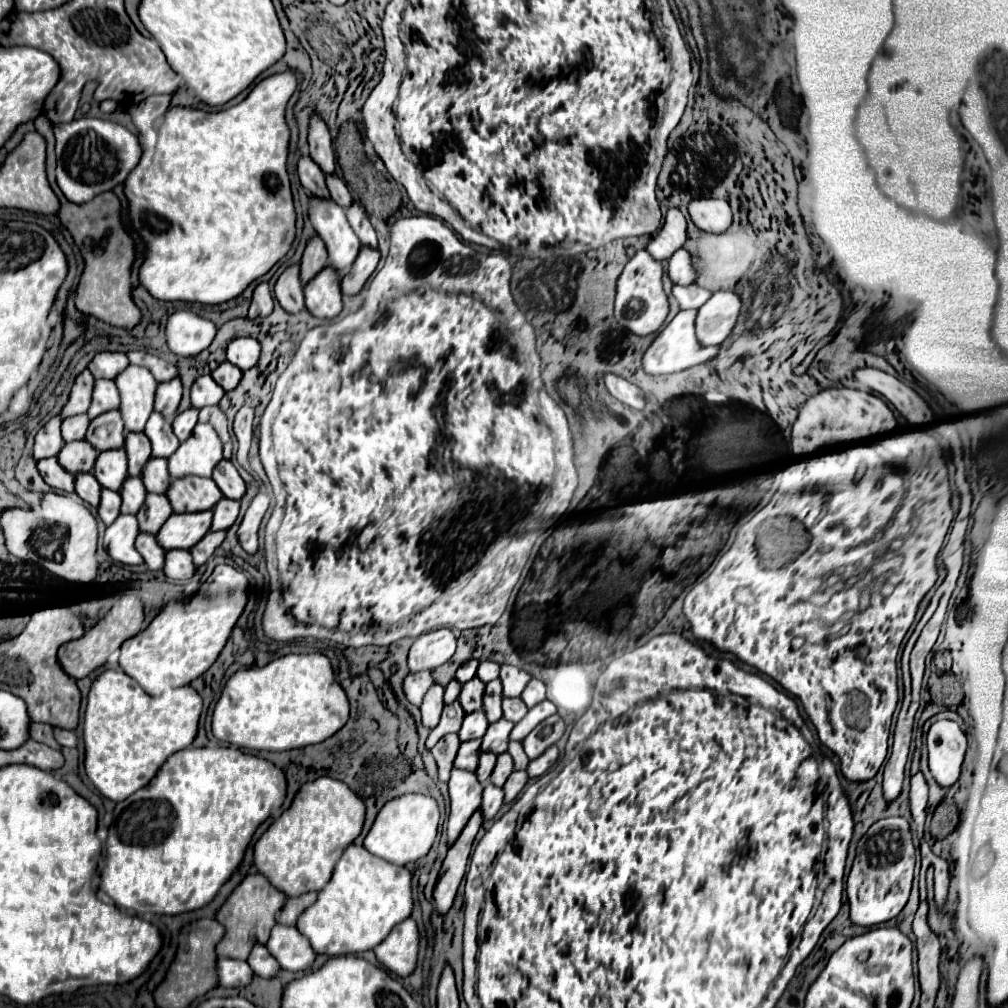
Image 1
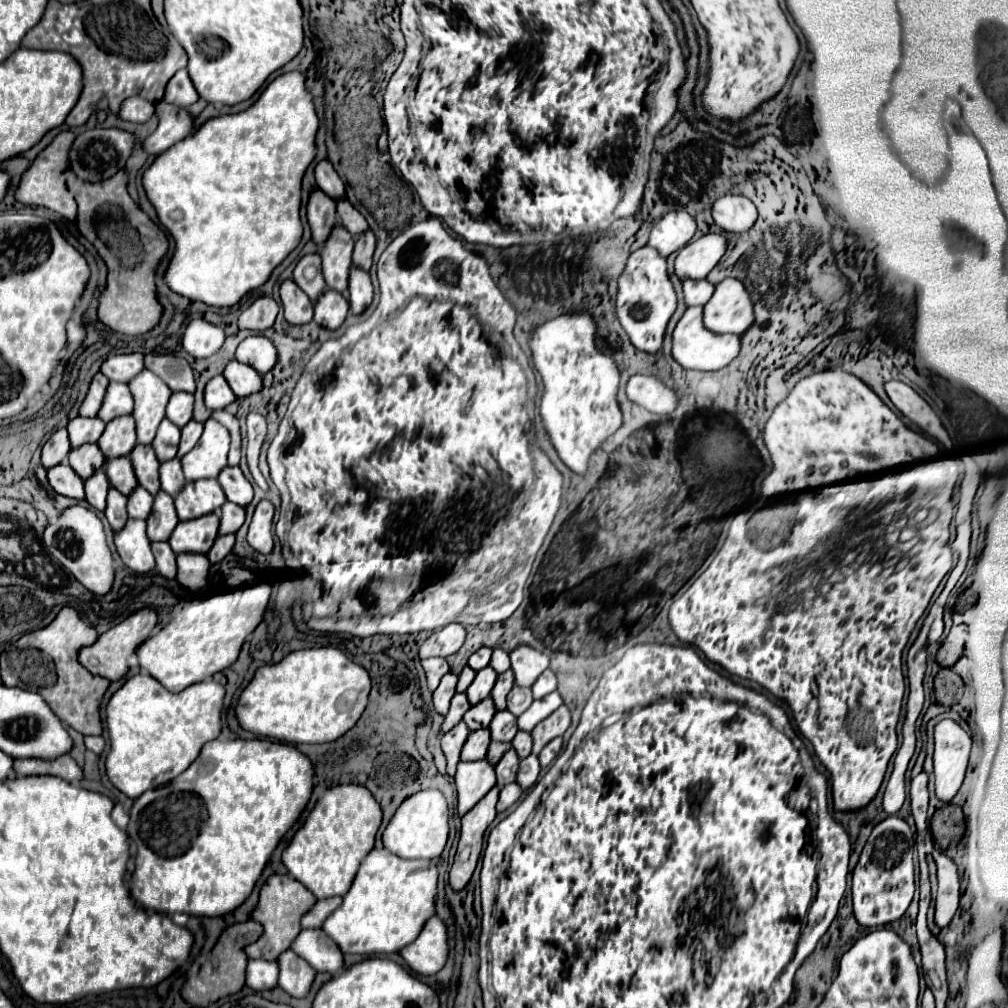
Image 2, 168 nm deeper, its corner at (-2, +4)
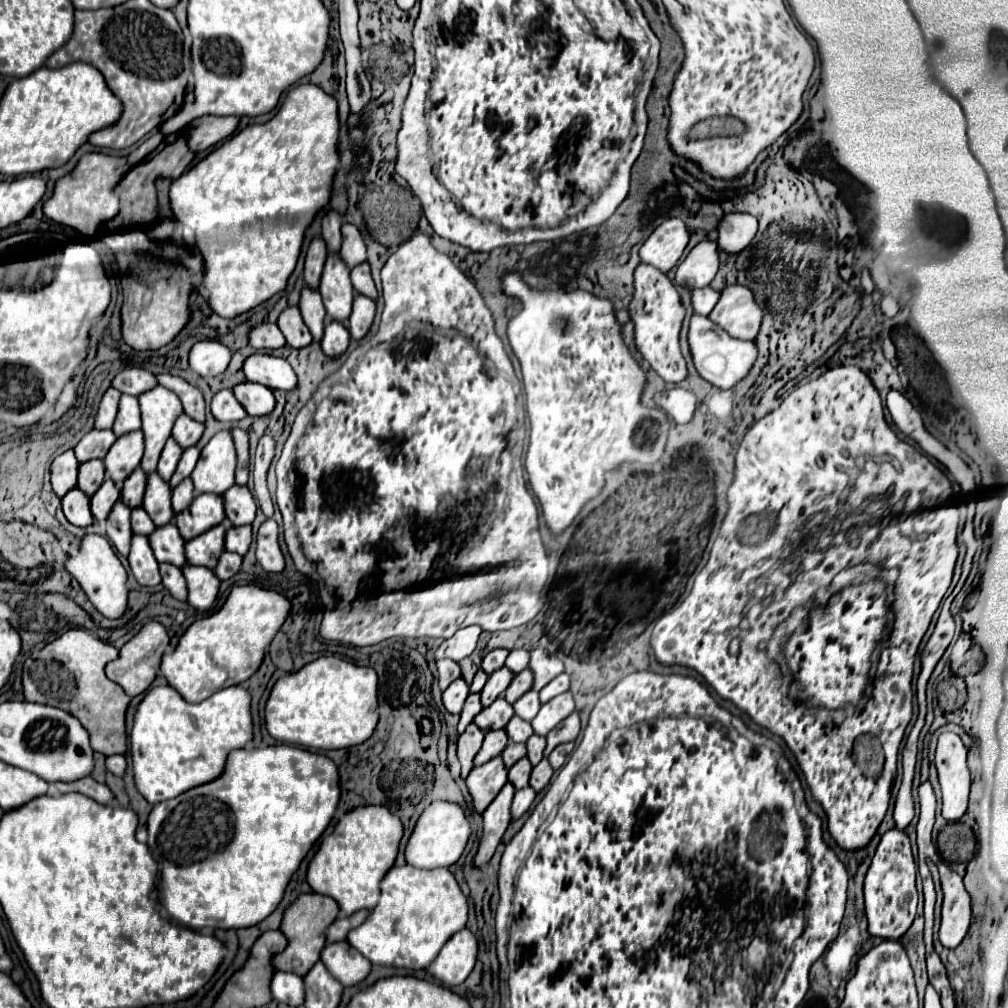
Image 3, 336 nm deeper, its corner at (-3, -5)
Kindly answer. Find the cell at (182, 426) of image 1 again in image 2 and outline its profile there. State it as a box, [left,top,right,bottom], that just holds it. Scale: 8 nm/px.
[178,422,202,456]

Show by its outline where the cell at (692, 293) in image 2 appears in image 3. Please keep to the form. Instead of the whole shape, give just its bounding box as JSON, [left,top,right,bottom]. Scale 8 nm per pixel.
[691,287,719,315]

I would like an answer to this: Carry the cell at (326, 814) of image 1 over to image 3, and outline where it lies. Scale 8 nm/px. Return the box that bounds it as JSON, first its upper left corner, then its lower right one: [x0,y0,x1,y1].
[307,807,403,915]

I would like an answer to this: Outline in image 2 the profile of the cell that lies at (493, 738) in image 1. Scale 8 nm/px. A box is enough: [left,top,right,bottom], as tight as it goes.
[490,710,518,742]

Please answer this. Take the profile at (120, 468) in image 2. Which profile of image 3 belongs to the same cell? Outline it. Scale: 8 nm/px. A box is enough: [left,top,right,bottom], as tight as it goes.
[121,469,147,509]

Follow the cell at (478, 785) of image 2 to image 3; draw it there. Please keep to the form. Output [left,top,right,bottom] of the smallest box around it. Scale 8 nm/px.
[467,757,507,813]

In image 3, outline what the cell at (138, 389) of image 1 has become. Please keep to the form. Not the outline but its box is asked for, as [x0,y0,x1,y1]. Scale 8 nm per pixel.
[139,385,183,475]

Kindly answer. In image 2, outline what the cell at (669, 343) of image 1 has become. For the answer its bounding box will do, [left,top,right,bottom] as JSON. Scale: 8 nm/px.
[672,308,740,370]

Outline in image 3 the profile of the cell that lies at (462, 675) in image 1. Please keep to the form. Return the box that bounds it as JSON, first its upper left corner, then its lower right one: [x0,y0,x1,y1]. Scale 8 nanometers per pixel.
[483,649,509,675]

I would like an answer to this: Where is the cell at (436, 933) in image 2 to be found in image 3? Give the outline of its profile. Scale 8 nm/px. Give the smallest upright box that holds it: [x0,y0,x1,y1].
[427,929,479,987]

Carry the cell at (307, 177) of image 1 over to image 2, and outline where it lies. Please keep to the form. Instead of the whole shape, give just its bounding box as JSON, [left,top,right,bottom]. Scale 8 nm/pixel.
[308,186,338,244]

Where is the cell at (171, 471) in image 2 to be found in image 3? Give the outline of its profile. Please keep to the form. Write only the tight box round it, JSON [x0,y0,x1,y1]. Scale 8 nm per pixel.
[173,479,193,513]

